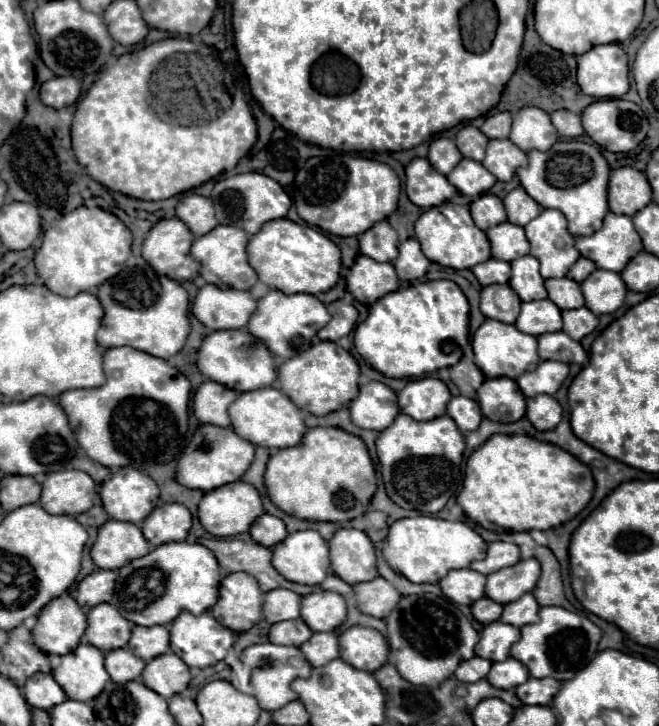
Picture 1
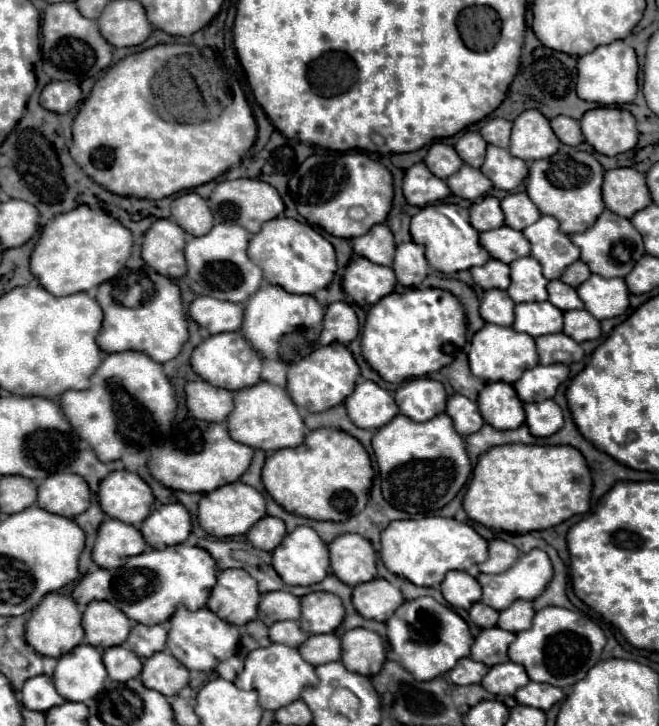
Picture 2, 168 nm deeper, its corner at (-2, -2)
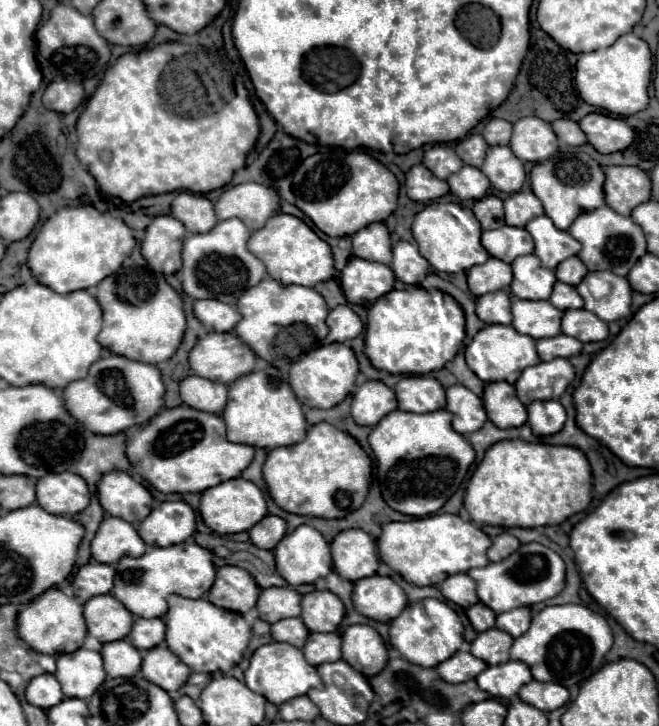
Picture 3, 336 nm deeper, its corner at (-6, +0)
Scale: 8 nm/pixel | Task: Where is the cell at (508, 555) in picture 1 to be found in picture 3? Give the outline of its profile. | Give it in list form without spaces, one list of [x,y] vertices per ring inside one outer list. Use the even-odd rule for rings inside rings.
[[[502,532],[502,534],[498,534],[494,538],[494,542],[492,542],[490,550],[488,550],[488,558],[490,558],[490,562],[504,560],[506,556],[510,556],[510,552],[516,552],[518,546],[520,546],[520,542],[512,534]]]

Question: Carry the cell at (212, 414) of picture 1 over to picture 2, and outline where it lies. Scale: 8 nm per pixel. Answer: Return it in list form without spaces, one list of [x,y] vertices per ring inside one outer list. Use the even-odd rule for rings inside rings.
[[[206,380],[186,384],[186,406],[190,414],[206,422],[226,422],[230,410],[234,410],[234,394],[212,386]]]

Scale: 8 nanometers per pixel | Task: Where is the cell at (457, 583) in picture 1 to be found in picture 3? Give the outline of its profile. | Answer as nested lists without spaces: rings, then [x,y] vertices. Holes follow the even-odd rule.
[[[468,574],[448,576],[438,588],[440,588],[440,592],[444,594],[446,600],[454,602],[460,608],[470,608],[472,604],[478,602],[476,584],[474,584],[474,580],[470,580]]]

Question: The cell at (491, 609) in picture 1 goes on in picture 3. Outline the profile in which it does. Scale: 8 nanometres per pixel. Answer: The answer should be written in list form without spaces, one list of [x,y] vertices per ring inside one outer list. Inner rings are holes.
[[[482,602],[470,606],[470,608],[466,610],[466,616],[468,616],[468,620],[470,620],[470,624],[472,624],[472,628],[474,628],[476,632],[490,630],[490,628],[494,626],[494,620],[496,620],[496,614],[494,614],[490,608],[486,608]]]

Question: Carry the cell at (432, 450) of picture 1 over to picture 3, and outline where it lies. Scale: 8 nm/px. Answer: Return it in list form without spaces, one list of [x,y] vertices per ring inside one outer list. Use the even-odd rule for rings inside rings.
[[[394,410],[384,416],[368,436],[376,456],[382,498],[390,508],[406,516],[428,516],[438,512],[456,492],[474,462],[470,442],[450,426],[450,412],[436,410],[414,414]]]

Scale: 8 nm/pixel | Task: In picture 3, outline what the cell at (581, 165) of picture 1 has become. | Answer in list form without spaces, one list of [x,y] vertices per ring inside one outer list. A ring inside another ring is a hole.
[[[560,152],[550,160],[536,164],[530,174],[530,184],[532,192],[542,200],[546,216],[560,230],[568,230],[578,212],[588,212],[590,208],[600,208],[604,204],[604,172],[598,162],[584,152]]]

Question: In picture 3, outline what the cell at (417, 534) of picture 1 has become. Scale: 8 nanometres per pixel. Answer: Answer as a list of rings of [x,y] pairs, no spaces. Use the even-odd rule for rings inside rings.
[[[434,514],[408,522],[384,524],[378,538],[378,552],[380,558],[406,582],[414,586],[436,586],[446,580],[446,576],[490,564],[486,556],[490,544],[490,538],[476,524],[466,522],[456,514]]]

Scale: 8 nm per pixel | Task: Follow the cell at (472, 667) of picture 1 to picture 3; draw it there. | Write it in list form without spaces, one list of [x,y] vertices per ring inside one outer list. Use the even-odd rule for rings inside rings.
[[[456,652],[454,656],[450,656],[442,664],[438,664],[436,666],[436,672],[446,682],[458,684],[458,682],[474,680],[478,676],[478,672],[482,672],[484,668],[486,668],[486,662],[484,660],[478,660],[470,652]]]

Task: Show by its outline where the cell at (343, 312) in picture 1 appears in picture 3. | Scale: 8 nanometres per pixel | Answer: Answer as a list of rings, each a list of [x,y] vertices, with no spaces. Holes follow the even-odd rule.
[[[336,306],[334,310],[330,310],[328,314],[328,336],[324,338],[324,344],[332,344],[332,342],[350,342],[352,338],[356,338],[362,332],[362,320],[350,310],[350,306]]]

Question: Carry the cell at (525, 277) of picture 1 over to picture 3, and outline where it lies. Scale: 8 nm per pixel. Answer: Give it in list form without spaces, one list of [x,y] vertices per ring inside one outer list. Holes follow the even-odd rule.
[[[518,256],[518,260],[512,262],[514,280],[510,284],[510,290],[516,298],[524,300],[548,300],[552,286],[556,282],[554,270],[542,268],[538,256]]]

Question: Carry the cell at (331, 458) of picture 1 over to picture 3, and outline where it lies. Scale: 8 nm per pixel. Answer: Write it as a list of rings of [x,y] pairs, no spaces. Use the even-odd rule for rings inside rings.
[[[328,422],[310,426],[306,438],[298,444],[270,450],[264,462],[264,480],[266,484],[270,484],[268,492],[272,500],[286,512],[302,514],[302,516],[316,516],[316,518],[344,518],[350,512],[358,510],[368,492],[370,472],[372,472],[372,462],[368,454],[360,448],[360,444],[350,434],[334,428]]]

